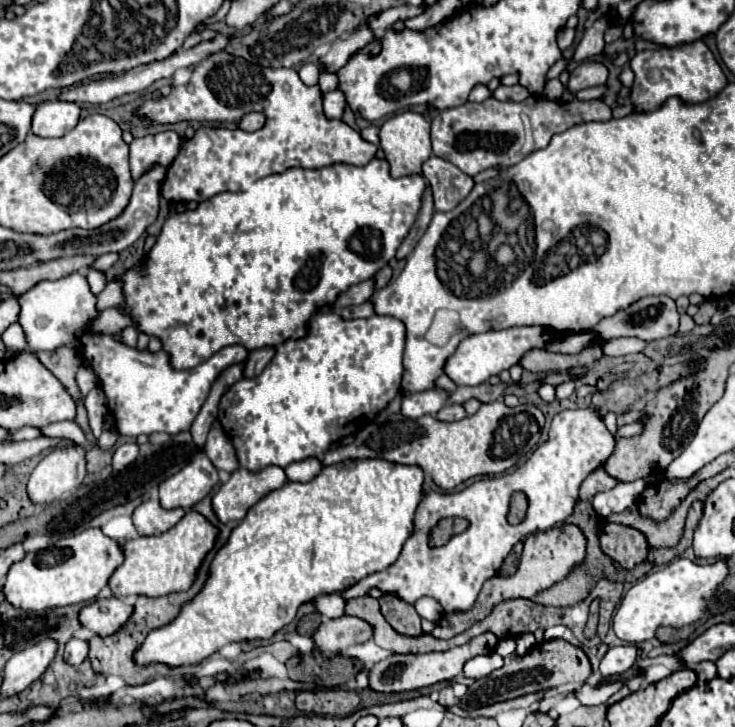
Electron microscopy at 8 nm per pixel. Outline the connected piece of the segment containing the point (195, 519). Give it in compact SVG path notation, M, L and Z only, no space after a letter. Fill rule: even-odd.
M188 511L170 531L158 537L138 537L122 543L124 563L110 577L110 589L114 597L148 595L162 597L176 591L186 591L194 585L196 573L204 557L212 551L220 531L198 511Z

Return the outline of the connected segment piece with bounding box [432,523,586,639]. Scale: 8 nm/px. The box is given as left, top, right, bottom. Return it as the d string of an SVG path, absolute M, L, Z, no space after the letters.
M564 523L560 527L528 535L528 539L524 541L524 551L522 551L522 557L520 557L518 571L510 577L496 575L490 581L486 581L486 585L482 585L478 601L472 605L472 609L468 609L466 613L442 615L440 621L438 621L438 627L432 631L432 635L438 637L438 639L452 639L454 635L466 631L468 627L472 627L474 623L484 619L492 611L492 607L498 605L500 601L514 599L514 597L526 597L526 599L536 597L544 589L562 581L564 577L568 577L570 571L584 561L584 557L586 557L586 537L584 537L582 529L576 527L576 525Z

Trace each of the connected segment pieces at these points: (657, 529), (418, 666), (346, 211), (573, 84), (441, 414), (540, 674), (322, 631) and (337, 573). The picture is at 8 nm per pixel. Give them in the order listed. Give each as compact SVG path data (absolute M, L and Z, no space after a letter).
M688 495L688 499L678 509L674 509L672 517L668 517L664 523L656 523L652 519L638 517L636 507L630 507L624 513L610 515L606 521L622 523L622 525L632 525L636 529L644 529L650 545L678 545L678 541L682 539L682 533L684 533L686 513L688 513L688 507L692 505L692 501L694 501L694 497Z
M482 633L478 637L474 637L472 641L468 641L466 645L460 647L452 647L444 653L420 653L420 655L390 655L388 659L372 665L370 669L370 687L374 691L384 691L384 693L392 693L392 691L412 691L412 689L420 689L420 687L428 687L440 681L450 681L456 675L462 673L464 663L470 661L472 657L478 655L490 655L494 653L498 645L498 637L494 633Z
M374 157L368 165L362 165L362 167L334 163L334 165L328 165L322 169L302 169L302 167L286 169L286 173L276 173L276 175L258 179L246 191L218 193L218 195L202 201L196 209L174 213L166 219L154 247L150 249L150 253L146 253L144 261L140 261L136 267L124 271L118 277L118 281L122 283L122 295L124 295L124 305L118 309L132 317L132 321L138 325L140 333L160 339L162 349L166 349L166 353L170 353L170 365L174 365L174 369L192 369L194 365L200 365L210 355L214 355L218 349L222 349L226 345L234 345L234 343L244 345L248 351L262 349L262 345L274 345L278 349L294 337L306 337L306 329L308 329L310 317L314 317L314 313L318 313L322 307L332 307L340 293L344 293L346 289L350 289L352 285L356 285L360 281L374 277L384 265L388 265L390 259L394 259L400 243L408 235L408 231L420 211L424 187L426 187L426 183L424 183L422 175L408 175L408 177L394 179L388 173L386 159Z
M584 61L580 63L572 73L570 73L570 83L568 89L572 93L584 89L584 87L594 87L602 85L608 79L608 67L598 61Z
M446 405L436 413L438 421L458 421L464 417L466 417L466 413L464 413L462 405Z
M564 639L542 641L528 655L514 657L502 669L492 671L490 675L474 681L468 689L468 695L460 701L460 705L464 709L476 709L482 705L492 705L498 701L506 701L506 699L540 691L540 689L548 689L548 687L558 687L564 683L584 683L590 675L592 675L590 659L580 647L574 647Z
M338 617L326 619L314 633L314 647L320 653L336 653L350 645L372 639L372 625L360 617Z
M362 459L362 461L342 461L342 463L328 465L312 481L306 481L306 483L288 481L280 489L270 491L232 529L232 535L230 535L228 543L214 555L212 565L210 565L210 579L206 581L204 589L190 603L186 603L182 607L180 615L170 625L154 629L154 631L148 633L146 641L136 651L136 663L146 665L146 663L152 663L152 661L160 661L160 663L168 663L170 667L178 667L178 665L186 665L186 663L198 663L198 661L206 659L208 655L212 655L214 651L218 651L220 647L224 647L226 643L232 643L232 641L270 639L278 629L282 629L284 625L288 625L296 617L296 611L298 611L298 607L302 603L310 603L318 595L340 593L342 589L358 583L362 577L386 569L388 565L392 565L398 559L404 541L412 535L412 517L414 517L416 505L418 505L418 501L422 497L422 481L424 481L424 471L418 465L400 465L400 463L390 463L386 459Z

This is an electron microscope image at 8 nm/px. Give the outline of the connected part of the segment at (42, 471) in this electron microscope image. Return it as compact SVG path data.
M80 445L72 449L54 449L32 471L28 481L28 499L34 505L48 505L78 489L84 477L86 461Z

